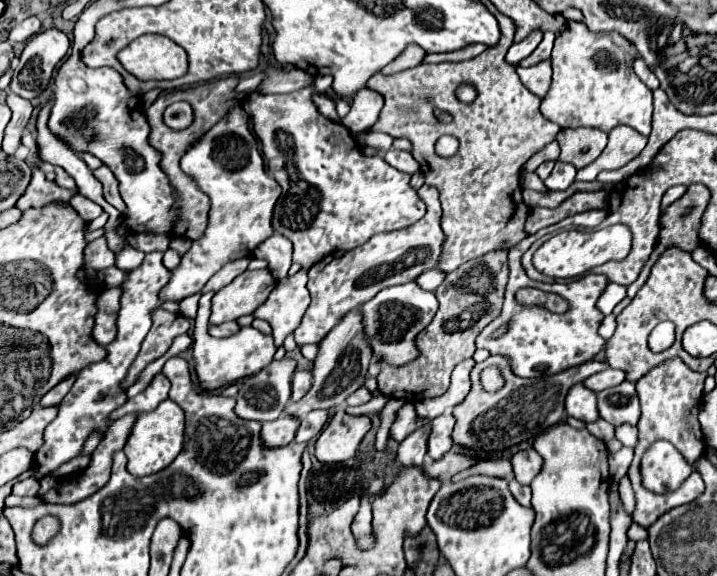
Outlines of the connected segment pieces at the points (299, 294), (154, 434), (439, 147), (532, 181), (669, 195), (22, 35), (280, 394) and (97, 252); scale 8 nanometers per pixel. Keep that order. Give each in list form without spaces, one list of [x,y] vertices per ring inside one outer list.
[[[299,270],[293,276],[285,276],[283,280],[277,282],[275,292],[271,292],[267,302],[253,312],[255,318],[263,318],[271,324],[277,346],[281,346],[287,334],[299,326],[301,316],[309,306],[309,292],[305,284],[307,284],[305,270]]]
[[[167,398],[155,410],[137,414],[133,430],[123,448],[129,460],[127,470],[137,478],[155,474],[167,468],[173,462],[173,458],[181,452],[181,448],[183,448],[183,410],[173,400]]]
[[[441,136],[435,144],[435,152],[437,156],[443,156],[443,154],[455,154],[459,148],[459,142],[453,138],[453,136]]]
[[[525,172],[523,174],[523,186],[525,188],[531,188],[531,190],[541,190],[541,192],[547,190],[535,172]]]
[[[671,186],[671,188],[665,192],[663,200],[661,200],[661,210],[665,210],[667,206],[671,206],[671,204],[673,204],[677,198],[681,198],[685,192],[687,192],[687,186]]]
[[[27,18],[25,22],[17,24],[17,26],[11,30],[11,34],[9,34],[9,42],[11,42],[11,44],[25,42],[25,40],[29,40],[31,36],[35,36],[39,30],[41,30],[41,22],[39,22],[39,18]]]
[[[285,356],[281,360],[273,360],[267,368],[259,370],[257,374],[245,378],[237,394],[237,406],[235,406],[237,416],[245,420],[257,420],[257,422],[269,422],[279,418],[291,398],[291,378],[295,368],[297,368],[297,360]]]
[[[97,238],[85,246],[85,268],[103,270],[115,264],[115,254],[109,250],[105,238]]]

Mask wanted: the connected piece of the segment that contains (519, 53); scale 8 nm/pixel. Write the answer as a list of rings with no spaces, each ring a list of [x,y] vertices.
[[[533,30],[525,40],[521,40],[521,42],[517,42],[517,44],[513,44],[511,48],[509,48],[509,54],[507,54],[507,60],[511,62],[511,64],[519,64],[523,58],[527,58],[537,46],[539,46],[539,42],[543,40],[543,32],[541,30]]]

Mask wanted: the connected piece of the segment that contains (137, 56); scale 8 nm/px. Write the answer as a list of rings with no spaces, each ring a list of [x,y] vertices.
[[[147,34],[117,54],[123,68],[137,80],[175,80],[187,72],[187,54],[165,36]]]

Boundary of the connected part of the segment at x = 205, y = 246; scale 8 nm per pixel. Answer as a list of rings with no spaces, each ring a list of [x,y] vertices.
[[[239,104],[183,154],[181,170],[209,196],[211,208],[203,236],[193,242],[191,250],[181,258],[181,264],[171,272],[169,282],[161,290],[161,300],[173,302],[201,292],[223,264],[239,256],[251,256],[253,250],[273,234],[273,206],[281,196],[281,186],[265,170],[257,140],[249,130],[249,116]]]

